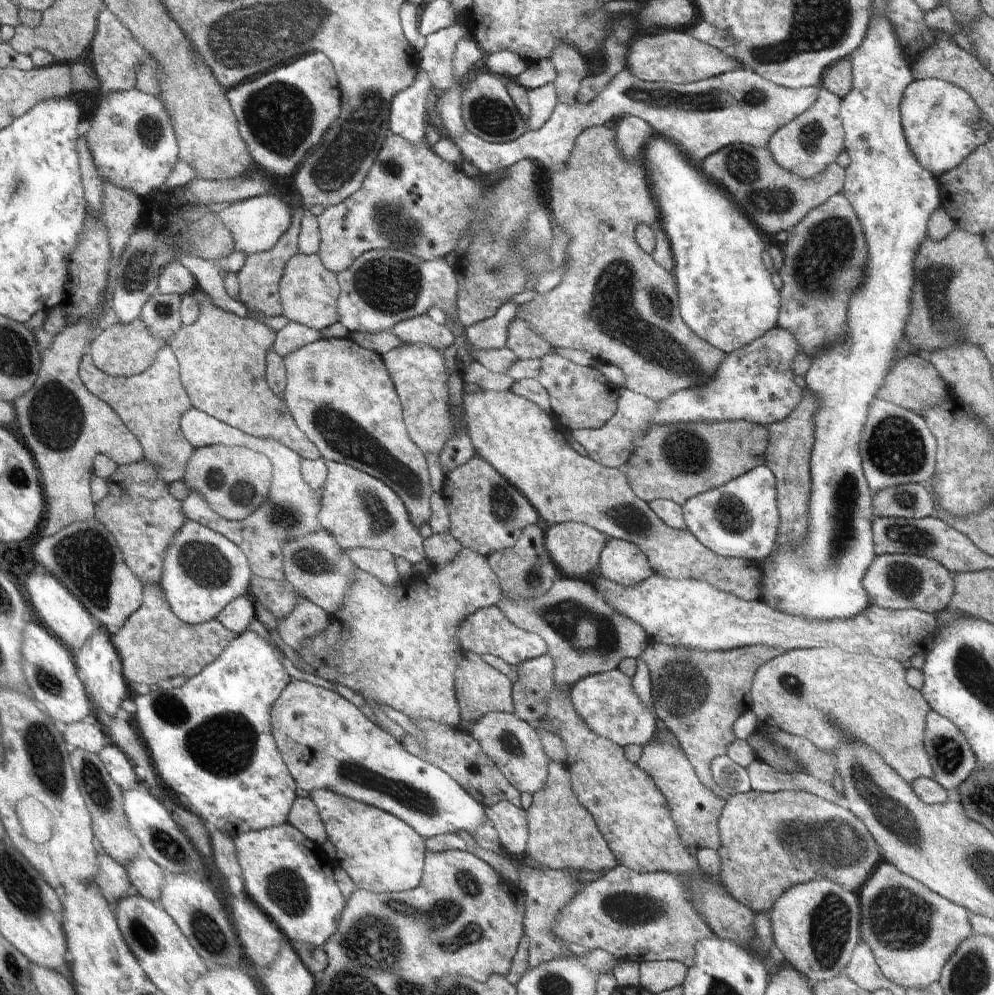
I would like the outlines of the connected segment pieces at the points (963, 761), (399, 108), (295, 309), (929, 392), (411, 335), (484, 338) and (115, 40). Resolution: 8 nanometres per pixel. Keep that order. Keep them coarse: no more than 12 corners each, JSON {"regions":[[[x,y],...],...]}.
{"regions":[[[934,710],[924,746],[933,781],[956,790],[977,770],[966,736]],[[419,70],[412,86],[392,97],[389,129],[427,145],[430,77]],[[296,253],[279,284],[283,314],[315,331],[339,323],[337,276]],[[921,355],[896,360],[881,399],[916,415],[953,396]],[[427,313],[389,330],[403,343],[438,352],[454,344],[452,331]],[[508,301],[493,317],[465,328],[478,351],[507,346],[507,326],[521,305]],[[108,10],[89,49],[102,95],[135,88],[151,64],[132,33]]]}

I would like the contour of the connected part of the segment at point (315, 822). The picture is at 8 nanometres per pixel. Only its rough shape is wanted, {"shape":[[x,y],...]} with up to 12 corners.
{"shape":[[297,797],[287,822],[321,847],[328,840],[314,802]]}

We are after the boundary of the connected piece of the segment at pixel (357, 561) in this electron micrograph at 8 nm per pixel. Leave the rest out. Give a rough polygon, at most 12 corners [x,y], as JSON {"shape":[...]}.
{"shape":[[349,549],[347,558],[384,585],[400,580],[383,549]]}

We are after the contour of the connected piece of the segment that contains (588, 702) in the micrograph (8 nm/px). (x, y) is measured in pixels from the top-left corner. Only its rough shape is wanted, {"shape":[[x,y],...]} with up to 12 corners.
{"shape":[[620,670],[571,689],[576,714],[618,746],[645,746],[658,717]]}

